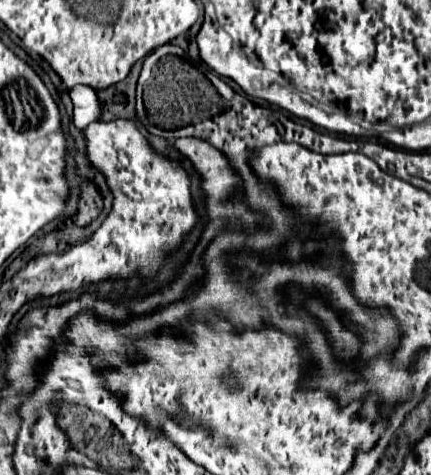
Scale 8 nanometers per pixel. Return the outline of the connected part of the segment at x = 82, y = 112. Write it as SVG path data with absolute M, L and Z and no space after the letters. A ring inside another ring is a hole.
M75 85L71 91L73 101L73 123L77 129L85 129L89 123L97 121L101 115L101 103L97 93L87 85Z

